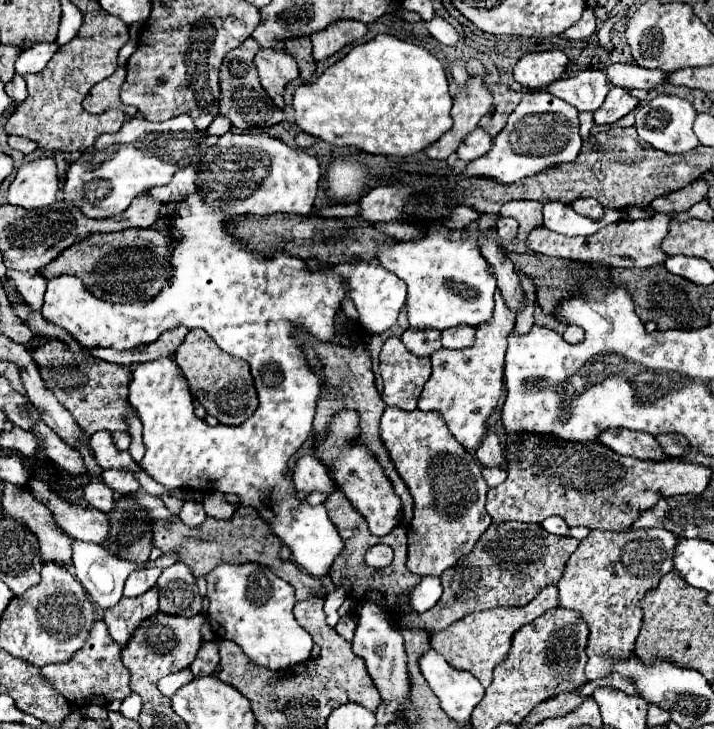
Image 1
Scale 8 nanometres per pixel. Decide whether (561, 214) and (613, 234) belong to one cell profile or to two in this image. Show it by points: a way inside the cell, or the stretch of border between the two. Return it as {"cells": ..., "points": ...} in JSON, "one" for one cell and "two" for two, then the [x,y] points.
{"cells":"two","points":[[543,226],[546,229],[550,229],[550,231],[567,236],[588,236],[621,220]]}

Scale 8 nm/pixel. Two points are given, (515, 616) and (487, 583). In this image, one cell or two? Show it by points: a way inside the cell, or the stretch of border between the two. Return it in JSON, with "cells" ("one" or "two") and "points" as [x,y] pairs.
{"cells":"two","points":[[451,625],[476,611],[495,609],[496,607],[523,607],[530,603],[532,599],[535,599],[542,589],[545,589],[548,585],[557,584]]}

